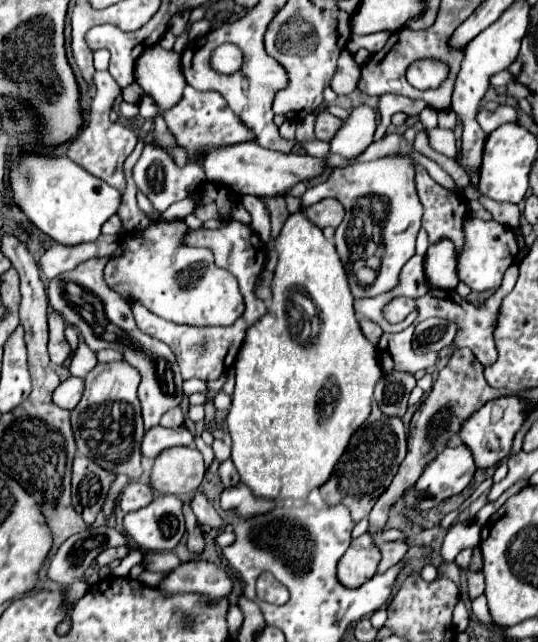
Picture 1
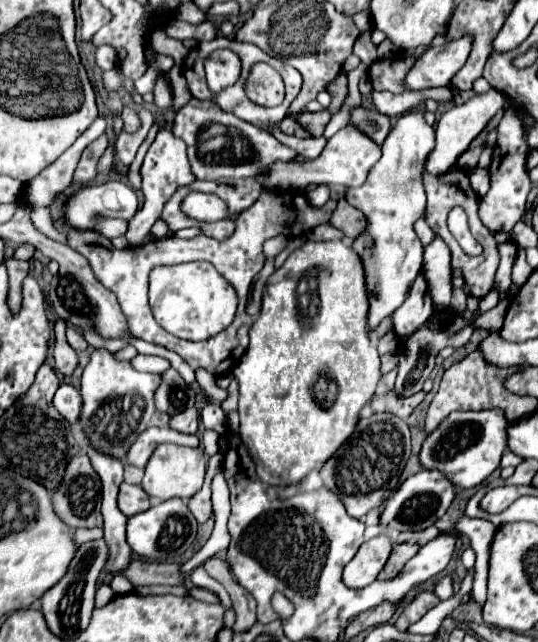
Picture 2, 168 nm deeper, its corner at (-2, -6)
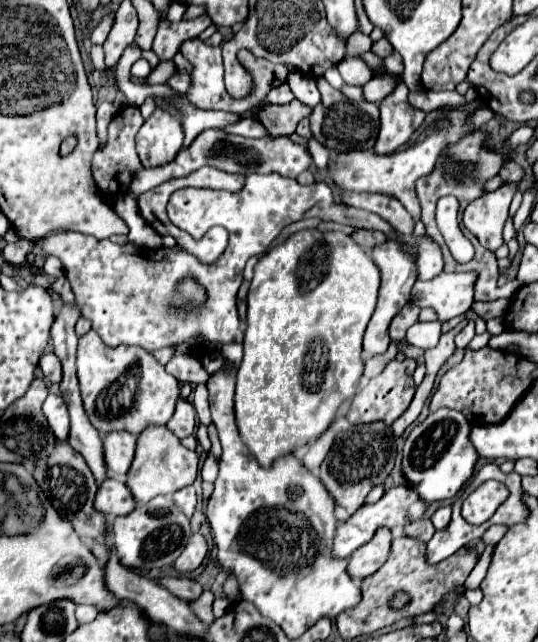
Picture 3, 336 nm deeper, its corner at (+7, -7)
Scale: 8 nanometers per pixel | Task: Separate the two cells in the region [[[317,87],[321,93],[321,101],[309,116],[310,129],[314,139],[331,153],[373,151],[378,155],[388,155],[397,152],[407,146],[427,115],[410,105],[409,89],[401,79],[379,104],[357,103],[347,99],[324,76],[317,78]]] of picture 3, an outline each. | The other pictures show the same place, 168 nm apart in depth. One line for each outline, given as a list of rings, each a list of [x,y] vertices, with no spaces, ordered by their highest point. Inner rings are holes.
[[[324,76],[317,78],[317,87],[321,93],[321,101],[309,116],[314,139],[331,153],[373,151],[380,128],[379,104],[357,103],[347,99]]]
[[[399,79],[389,95],[379,102],[380,128],[373,150],[378,155],[406,147],[427,115],[410,105],[408,93],[407,85]]]

